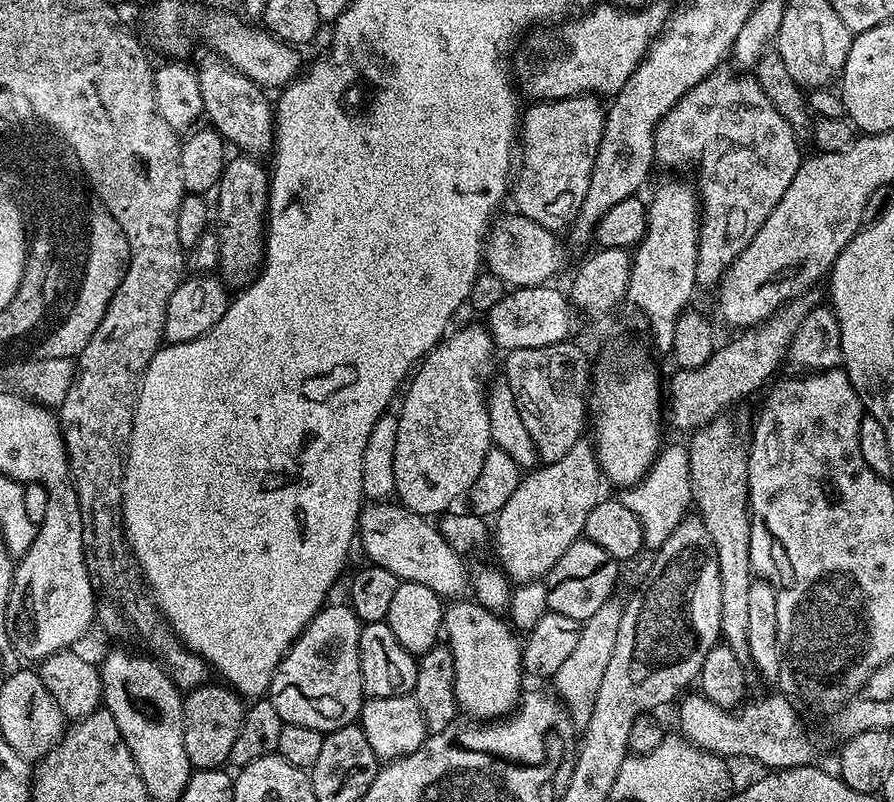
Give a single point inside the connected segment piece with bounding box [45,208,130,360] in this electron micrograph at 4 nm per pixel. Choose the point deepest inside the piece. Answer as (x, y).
(110, 252)

